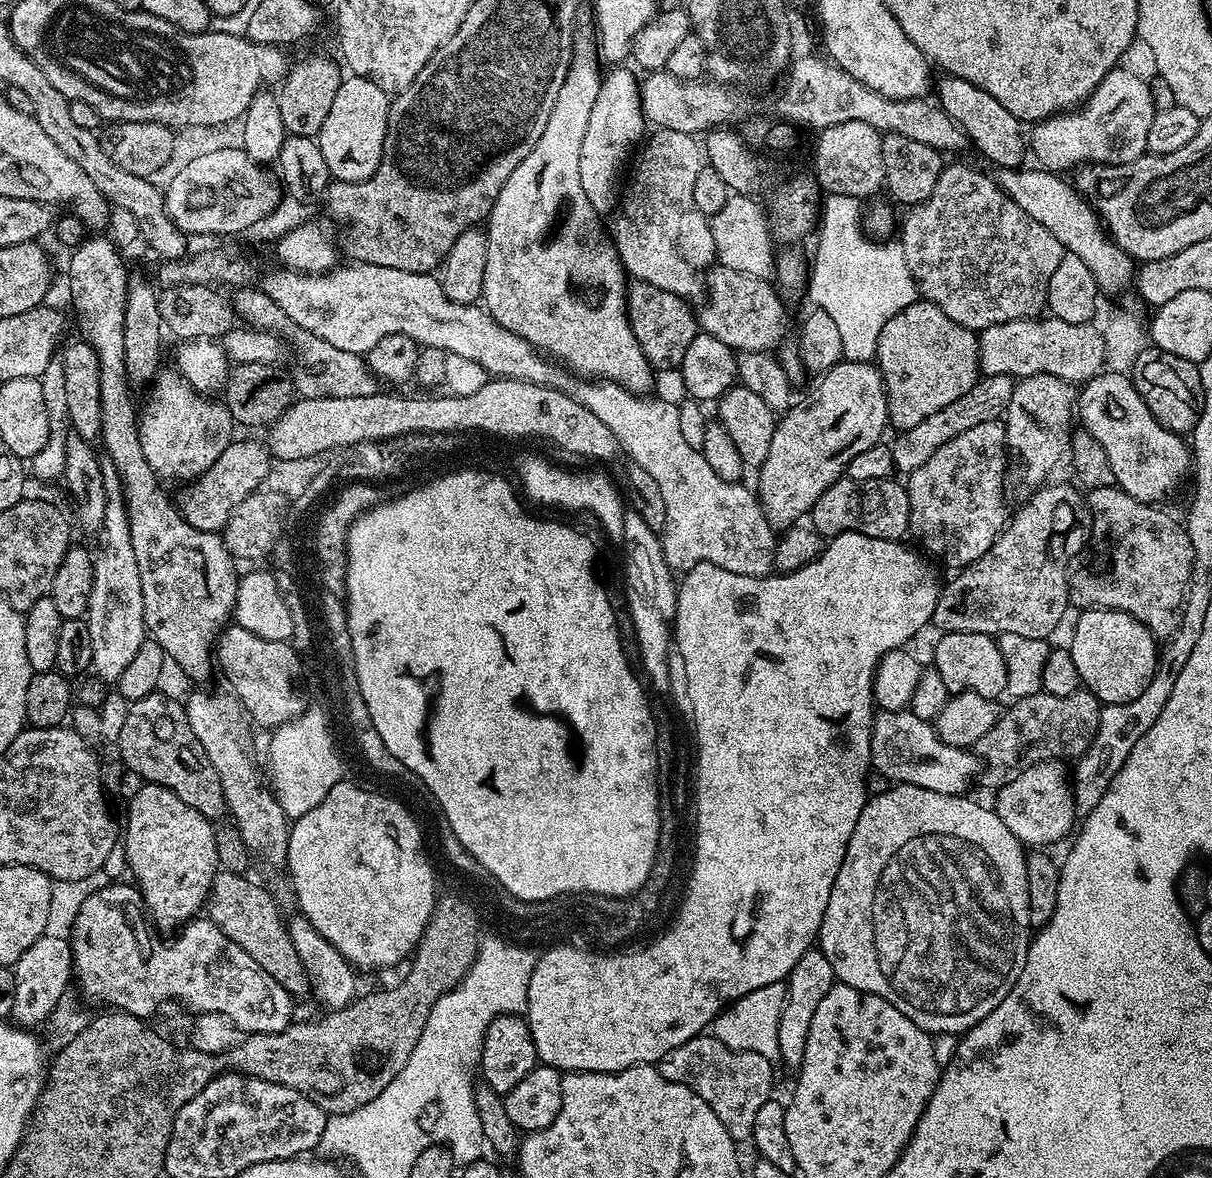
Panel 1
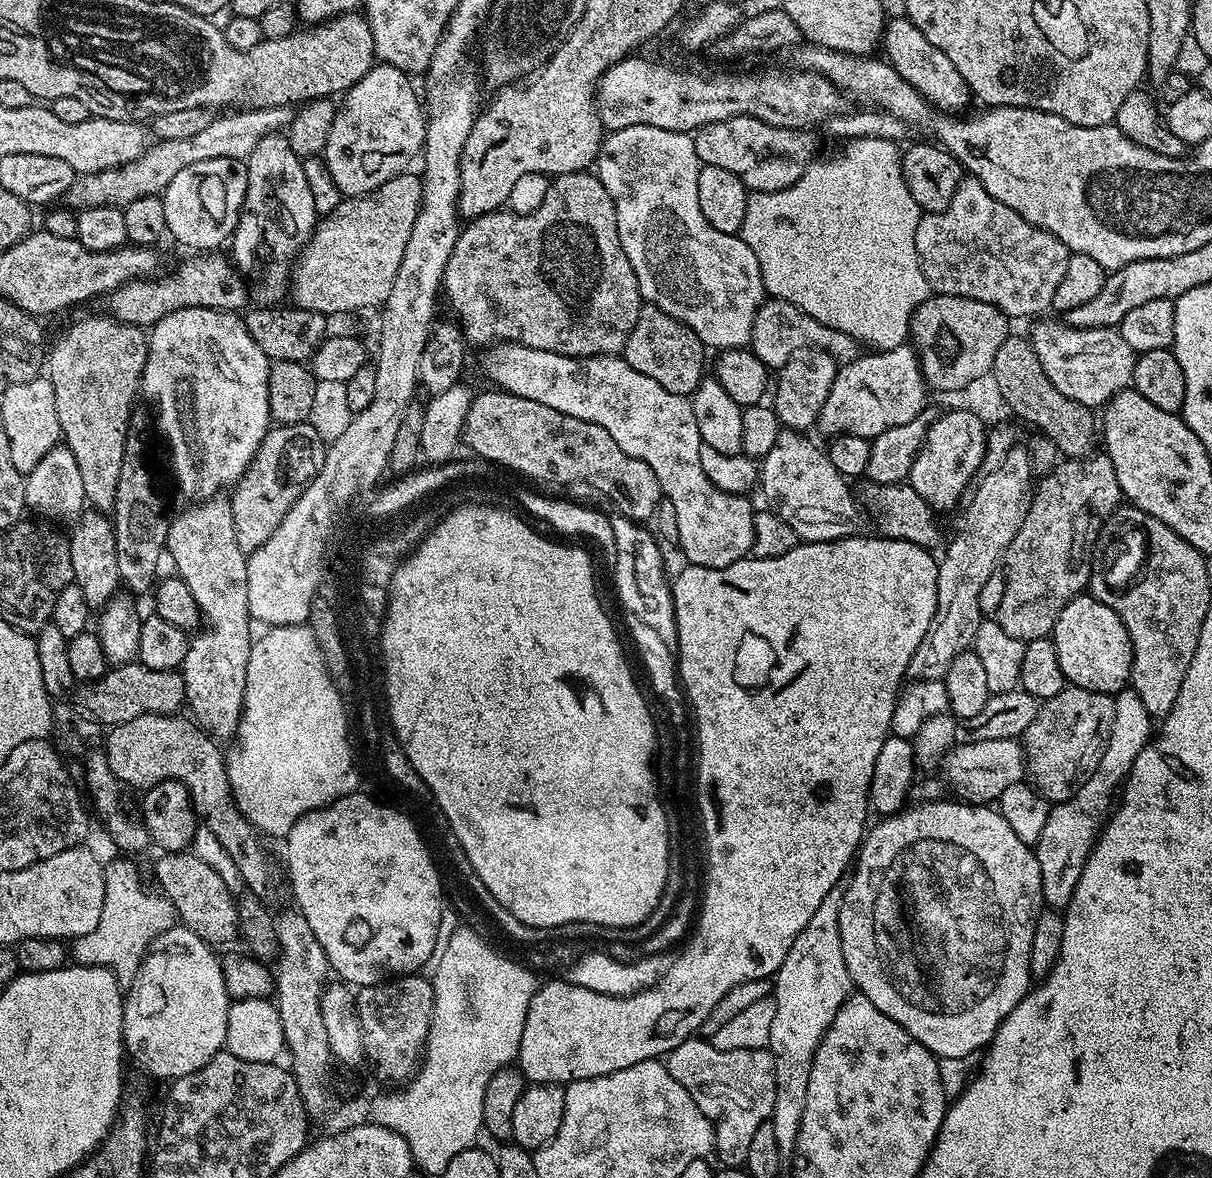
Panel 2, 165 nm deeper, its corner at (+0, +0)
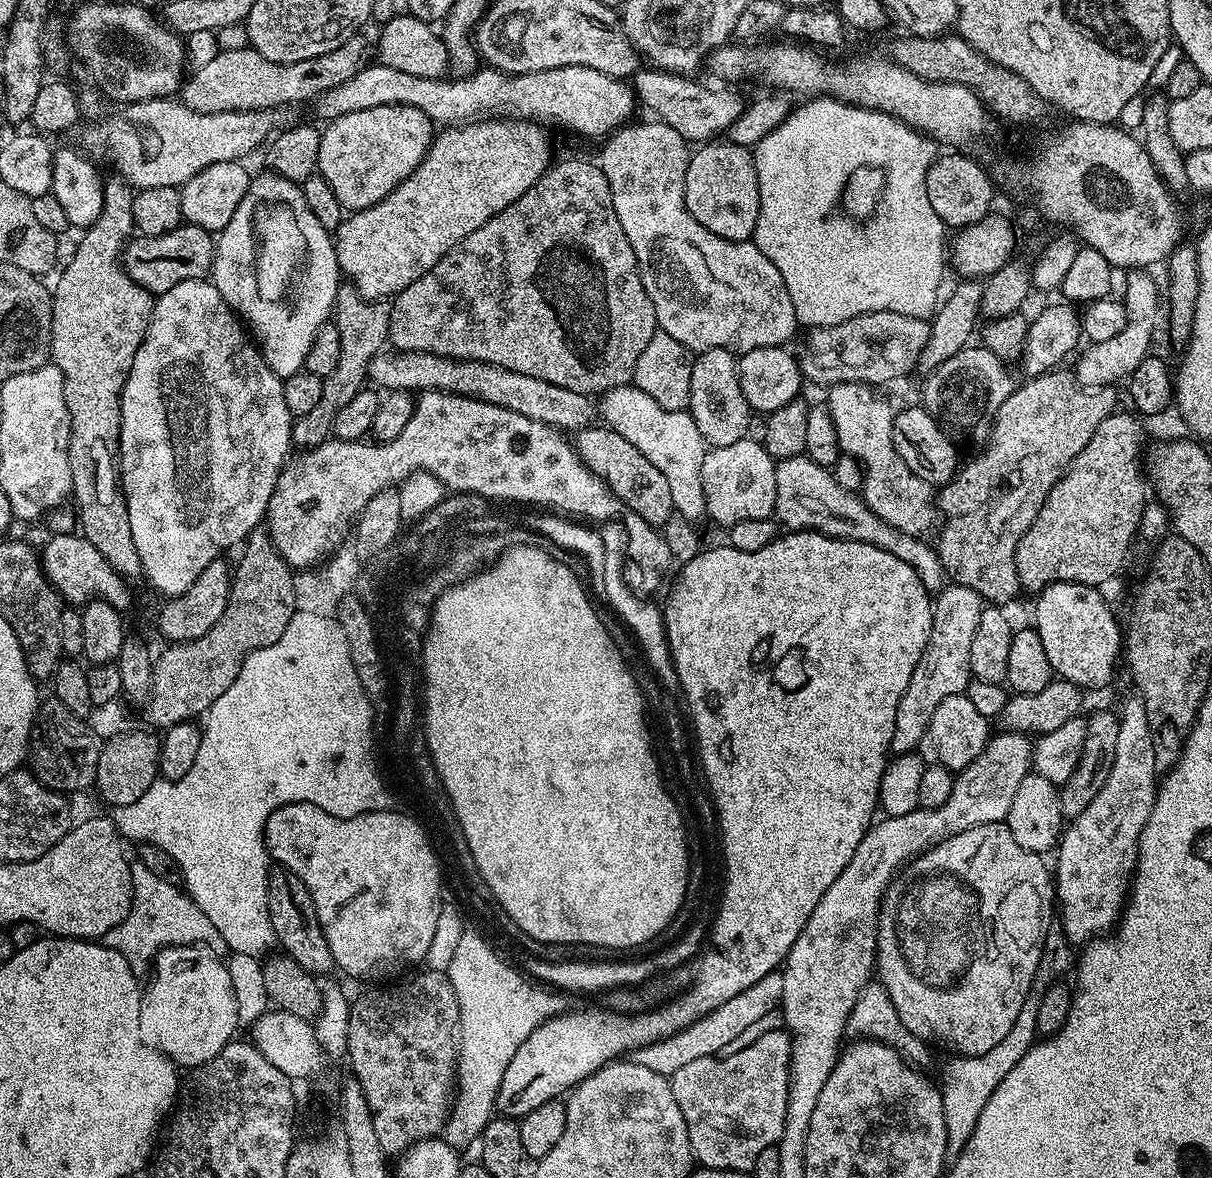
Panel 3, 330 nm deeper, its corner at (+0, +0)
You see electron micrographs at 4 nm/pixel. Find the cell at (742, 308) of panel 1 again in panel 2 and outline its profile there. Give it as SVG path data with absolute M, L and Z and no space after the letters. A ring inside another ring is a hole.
M775 298L765 299L754 320L750 350L769 370L778 370L783 364L790 362L790 358L798 350L814 347L829 352L837 362L855 360L858 355L858 342L850 338L850 334L842 330L834 330L810 318L810 314L798 310L798 306L790 302Z

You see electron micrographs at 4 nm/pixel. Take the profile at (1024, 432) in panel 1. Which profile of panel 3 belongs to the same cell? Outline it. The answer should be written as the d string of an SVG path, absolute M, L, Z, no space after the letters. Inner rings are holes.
M948 582L942 591L935 593L928 645L922 650L922 658L918 658L918 666L914 666L914 674L910 674L910 682L898 702L892 735L893 753L917 751L940 703L951 696L967 693L968 682L972 679L970 642L974 642L974 630L978 630L978 618L985 607L986 601L970 590L970 586Z

